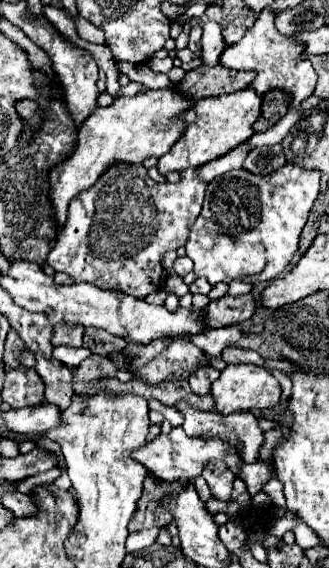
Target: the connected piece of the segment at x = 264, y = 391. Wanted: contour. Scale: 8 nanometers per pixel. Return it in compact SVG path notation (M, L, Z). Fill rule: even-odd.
M227 365L221 371L221 377L211 385L211 397L215 399L217 411L223 415L249 409L271 409L279 403L279 395L279 381L267 369L261 369L257 365Z

